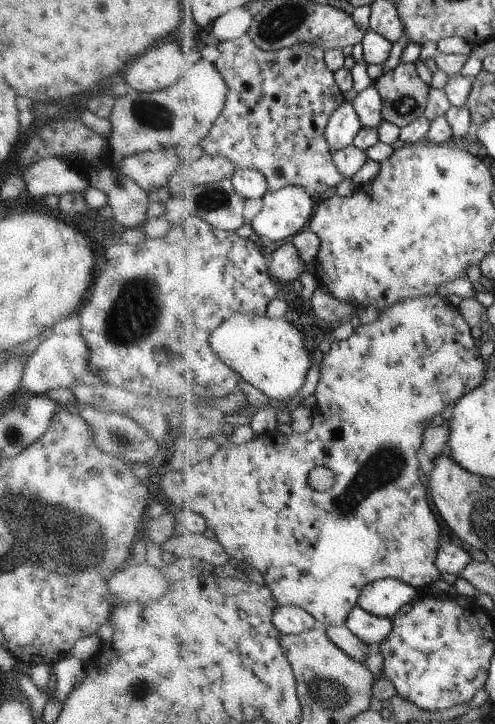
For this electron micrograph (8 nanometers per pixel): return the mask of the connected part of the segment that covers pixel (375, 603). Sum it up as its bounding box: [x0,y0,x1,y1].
[359,578,420,618]

